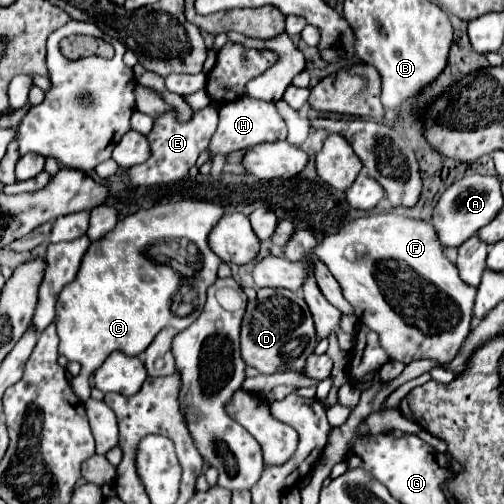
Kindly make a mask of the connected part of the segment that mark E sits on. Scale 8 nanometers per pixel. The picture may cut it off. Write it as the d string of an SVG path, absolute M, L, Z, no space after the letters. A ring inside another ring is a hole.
M206 106L198 112L192 112L188 122L178 122L178 110L170 108L154 118L152 130L146 134L150 142L150 158L144 164L132 166L126 170L126 176L132 186L168 186L190 176L190 168L196 164L198 156L208 148L210 138L218 124L218 110Z

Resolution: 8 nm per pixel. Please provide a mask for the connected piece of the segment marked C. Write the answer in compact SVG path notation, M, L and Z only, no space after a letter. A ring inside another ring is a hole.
M178 200L168 204L156 204L148 210L138 210L122 218L122 222L118 220L112 232L90 244L76 278L62 288L56 300L54 318L60 336L60 354L68 360L76 360L82 364L80 374L71 382L72 390L80 402L84 403L90 397L89 377L94 370L100 368L108 354L120 350L128 356L138 356L150 346L150 342L162 328L172 326L182 332L186 326L190 326L190 322L194 322L194 318L198 318L206 302L206 290L210 284L216 282L216 270L222 262L210 250L208 234L224 214L226 208L222 204L206 200ZM188 244L194 244L198 248L202 260L184 260Z

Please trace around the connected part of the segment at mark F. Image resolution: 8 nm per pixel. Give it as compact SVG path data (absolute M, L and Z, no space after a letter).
M400 214L358 218L342 226L338 234L326 236L324 242L316 246L312 262L316 258L320 258L338 280L344 298L354 308L354 316L358 316L364 326L380 336L380 346L386 350L390 360L410 364L414 360L428 358L446 364L458 356L470 334L476 288L468 286L460 278L458 268L444 256L444 246L440 244L438 234L430 222L404 218Z

